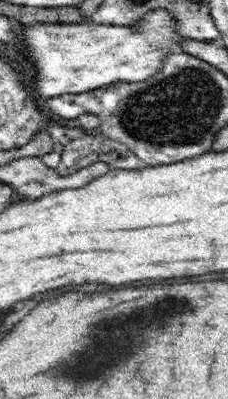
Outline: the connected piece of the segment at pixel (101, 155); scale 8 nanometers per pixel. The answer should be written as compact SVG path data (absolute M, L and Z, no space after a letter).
M54 122L48 124L45 129L48 130L52 139L58 139L63 145L61 160L56 168L56 171L61 176L76 173L76 171L80 171L84 166L97 161L108 164L110 170L114 168L133 170L139 167L139 159L134 152L130 151L123 143L110 139L99 131L90 132L84 130L84 128L70 128Z

